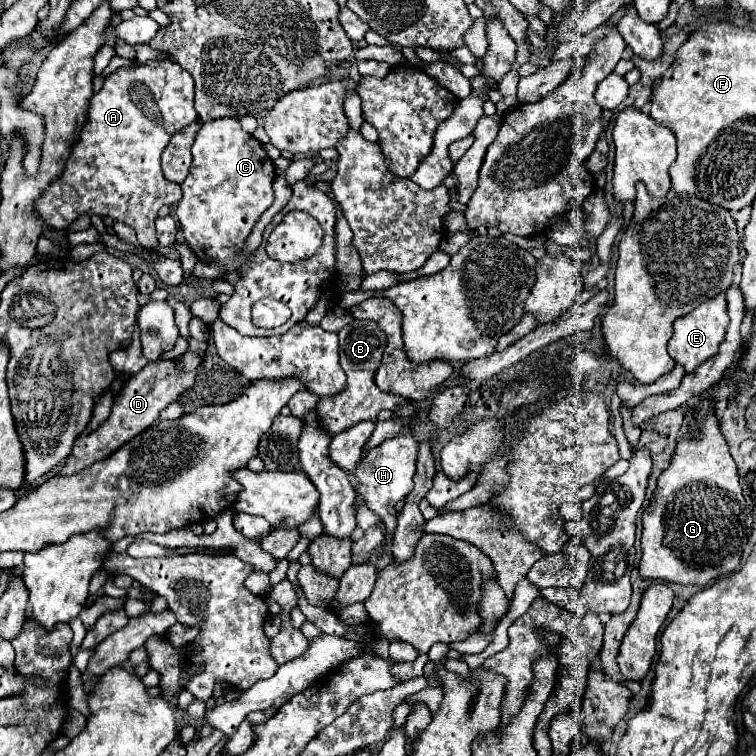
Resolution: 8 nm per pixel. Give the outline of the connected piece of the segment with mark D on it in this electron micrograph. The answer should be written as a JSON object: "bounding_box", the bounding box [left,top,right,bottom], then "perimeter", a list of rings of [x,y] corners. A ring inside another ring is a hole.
{"bounding_box":[60,351,204,475],"perimeter":[[[186,351],[184,355],[180,355],[176,359],[156,361],[156,365],[148,363],[138,375],[132,375],[124,383],[120,393],[116,395],[110,417],[96,431],[92,431],[90,435],[84,433],[74,441],[74,449],[72,449],[68,461],[64,463],[64,467],[60,469],[60,475],[74,475],[74,473],[86,469],[88,465],[92,465],[100,459],[106,459],[112,451],[120,449],[120,445],[124,445],[128,439],[136,437],[136,433],[150,427],[158,419],[158,415],[164,407],[168,407],[180,395],[184,395],[188,389],[192,389],[196,375],[202,369],[202,365],[204,365],[202,355]]]}

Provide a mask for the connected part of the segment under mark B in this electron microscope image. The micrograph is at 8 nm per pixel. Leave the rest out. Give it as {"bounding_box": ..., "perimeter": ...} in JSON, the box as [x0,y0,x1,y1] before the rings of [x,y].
{"bounding_box":[316,321,408,435],"perimeter":[[[354,321],[346,327],[342,327],[338,331],[338,337],[340,337],[340,365],[348,377],[348,389],[344,393],[340,393],[340,397],[320,399],[320,405],[316,407],[320,429],[324,429],[328,435],[338,435],[364,419],[376,421],[376,415],[382,409],[394,411],[408,401],[400,395],[380,393],[374,385],[374,371],[378,369],[378,365],[382,361],[382,351],[386,345],[384,333],[380,333],[380,329],[376,327],[374,321]]]}

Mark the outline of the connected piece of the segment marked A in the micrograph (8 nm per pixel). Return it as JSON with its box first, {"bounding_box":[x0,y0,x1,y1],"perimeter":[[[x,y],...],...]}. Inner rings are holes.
{"bounding_box":[34,59,196,247],"perimeter":[[[162,59],[158,63],[136,63],[130,69],[118,69],[108,75],[104,87],[90,99],[88,121],[84,123],[78,143],[72,147],[70,163],[66,163],[60,177],[56,177],[44,195],[36,199],[34,209],[46,225],[56,229],[70,227],[82,215],[110,217],[130,225],[136,231],[138,243],[144,247],[158,247],[154,221],[162,205],[174,205],[180,199],[180,185],[168,181],[160,169],[160,155],[170,143],[170,137],[196,119],[194,113],[194,81],[186,69]]]}

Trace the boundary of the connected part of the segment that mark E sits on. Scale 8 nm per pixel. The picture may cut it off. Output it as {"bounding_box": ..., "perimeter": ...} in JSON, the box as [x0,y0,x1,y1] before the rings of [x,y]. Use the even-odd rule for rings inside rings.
{"bounding_box":[668,295,730,373],"perimeter":[[[716,295],[712,301],[704,301],[700,307],[696,307],[688,315],[674,321],[674,335],[668,341],[670,357],[676,363],[680,363],[686,369],[686,373],[692,373],[696,367],[700,367],[702,363],[706,363],[718,353],[720,343],[726,337],[728,323],[730,323],[730,317],[728,317],[724,295]]]}

